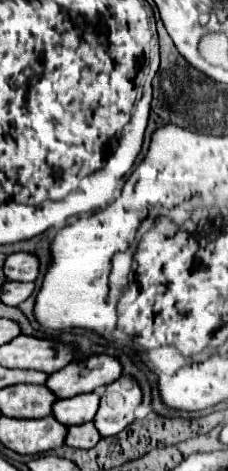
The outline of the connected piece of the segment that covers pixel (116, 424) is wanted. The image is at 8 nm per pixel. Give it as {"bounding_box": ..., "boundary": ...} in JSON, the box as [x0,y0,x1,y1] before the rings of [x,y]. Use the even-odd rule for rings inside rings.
{"bounding_box":[92,375,142,437],"boundary":[[[122,375],[112,385],[106,387],[104,395],[100,397],[100,407],[96,417],[92,419],[98,433],[102,437],[116,435],[126,429],[134,421],[134,409],[140,405],[142,393],[138,383]]]}

